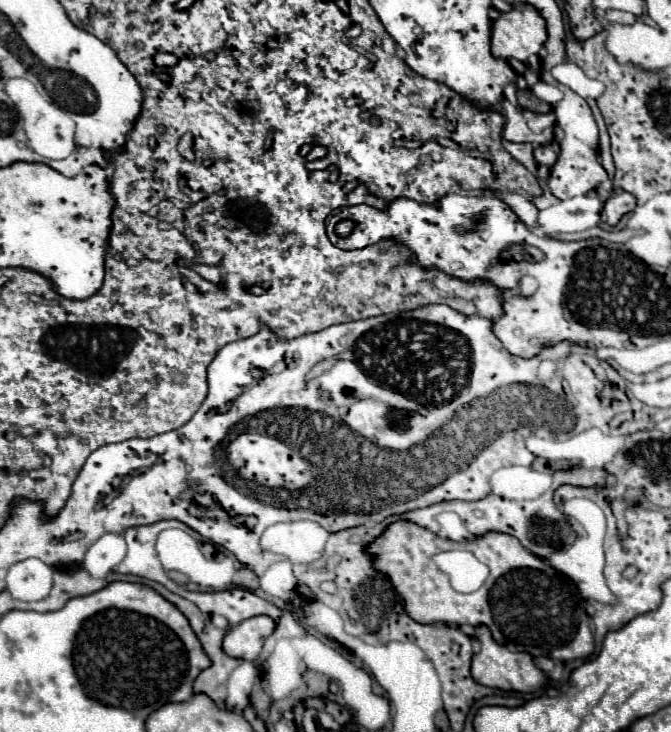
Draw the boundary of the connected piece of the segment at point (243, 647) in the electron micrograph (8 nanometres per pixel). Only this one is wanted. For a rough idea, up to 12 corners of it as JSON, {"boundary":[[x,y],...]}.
{"boundary":[[269,616],[243,620],[227,632],[223,650],[255,660],[275,630]]}

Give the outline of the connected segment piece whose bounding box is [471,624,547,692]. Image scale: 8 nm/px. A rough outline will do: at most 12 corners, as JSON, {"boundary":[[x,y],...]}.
{"boundary":[[487,626],[475,628],[475,682],[535,692],[545,674],[525,652],[497,644]]}

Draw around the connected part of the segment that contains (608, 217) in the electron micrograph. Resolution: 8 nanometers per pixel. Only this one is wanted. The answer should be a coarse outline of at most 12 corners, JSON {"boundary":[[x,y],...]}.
{"boundary":[[613,192],[603,208],[605,222],[617,226],[635,208],[629,192]]}

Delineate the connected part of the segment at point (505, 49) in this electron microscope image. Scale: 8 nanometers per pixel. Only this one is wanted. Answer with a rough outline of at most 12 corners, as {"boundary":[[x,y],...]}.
{"boundary":[[515,4],[493,22],[497,58],[527,62],[543,48],[545,20]]}

